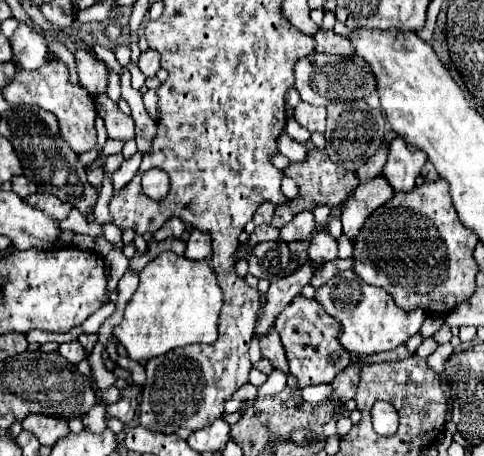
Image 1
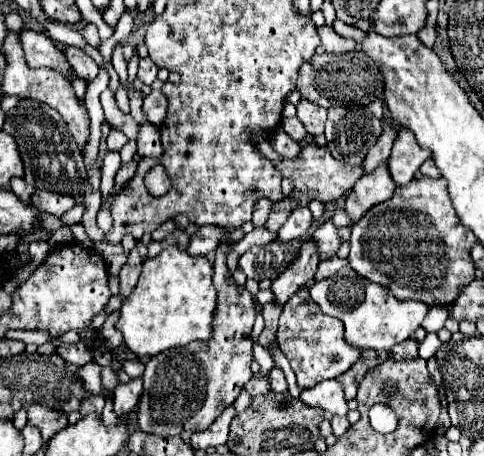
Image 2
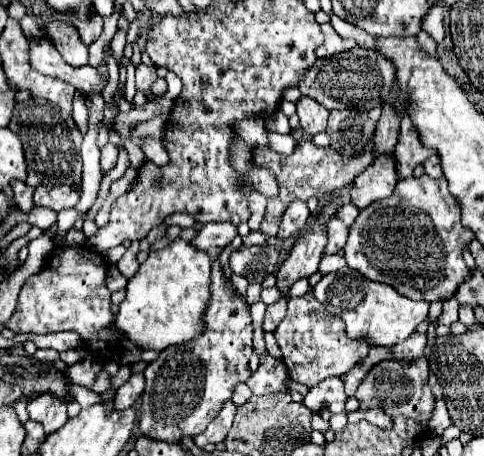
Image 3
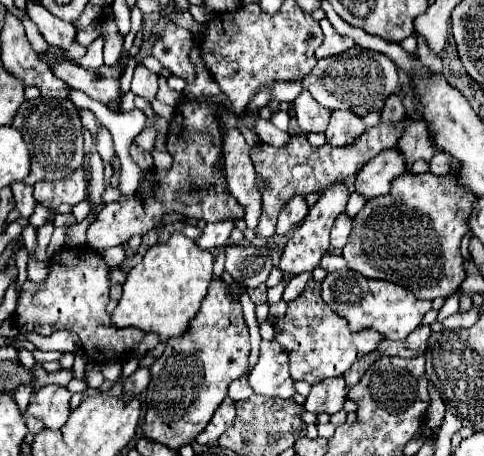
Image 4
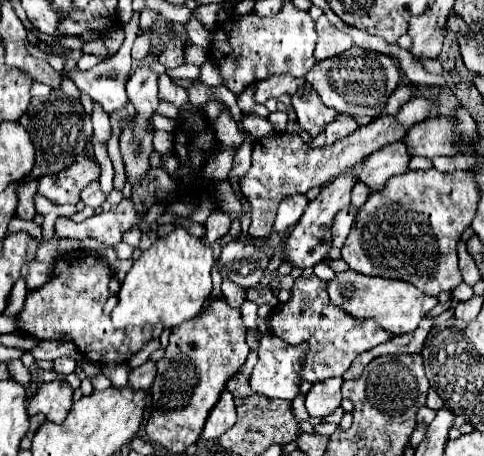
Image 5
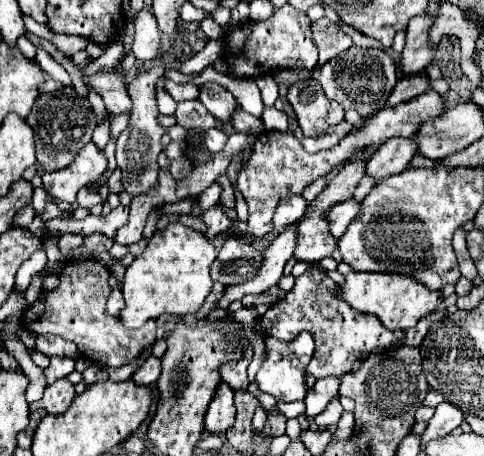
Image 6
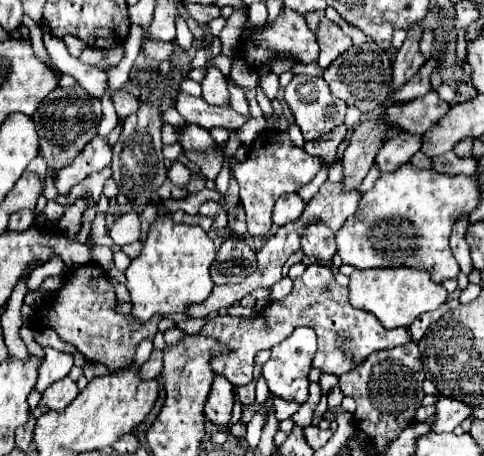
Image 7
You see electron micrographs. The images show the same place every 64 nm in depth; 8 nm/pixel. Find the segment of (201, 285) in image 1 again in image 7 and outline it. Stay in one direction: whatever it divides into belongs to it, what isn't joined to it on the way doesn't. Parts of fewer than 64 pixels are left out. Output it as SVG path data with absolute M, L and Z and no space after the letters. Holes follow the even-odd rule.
M160 214L158 220L150 226L142 254L134 258L124 272L126 288L132 302L130 316L136 322L144 324L154 314L186 312L190 306L204 302L214 288L214 282L208 272L214 256L214 242L200 226L176 224L164 214Z

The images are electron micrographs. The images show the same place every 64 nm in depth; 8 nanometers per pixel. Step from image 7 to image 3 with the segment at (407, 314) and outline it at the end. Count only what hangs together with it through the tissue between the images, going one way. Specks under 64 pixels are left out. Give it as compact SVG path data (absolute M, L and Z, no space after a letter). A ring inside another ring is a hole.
M344 266L338 272L322 276L322 280L312 288L312 292L328 314L334 314L344 320L348 338L368 340L370 346L386 348L406 340L416 330L416 326L428 316L430 306L428 302L414 302L406 296L400 296L388 284L360 278L360 274L348 266Z

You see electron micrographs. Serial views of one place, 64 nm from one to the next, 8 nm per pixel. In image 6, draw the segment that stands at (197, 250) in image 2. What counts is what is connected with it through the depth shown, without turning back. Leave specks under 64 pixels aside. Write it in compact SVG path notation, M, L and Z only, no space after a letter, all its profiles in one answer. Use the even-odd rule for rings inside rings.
M218 208L208 210L208 212L202 216L202 220L204 220L204 222L206 222L206 226L208 226L208 232L204 234L208 240L212 240L214 236L218 236L218 234L226 232L226 230L232 226L230 218L228 218L222 210L218 210Z

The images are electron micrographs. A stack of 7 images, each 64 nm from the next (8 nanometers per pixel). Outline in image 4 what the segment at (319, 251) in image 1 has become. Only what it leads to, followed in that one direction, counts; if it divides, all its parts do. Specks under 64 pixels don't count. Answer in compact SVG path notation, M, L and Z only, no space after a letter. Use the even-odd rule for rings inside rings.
M340 214L336 220L334 220L334 226L332 226L332 234L330 234L330 248L336 250L336 248L344 248L348 236L350 236L350 228L352 228L352 220L346 216L346 214Z

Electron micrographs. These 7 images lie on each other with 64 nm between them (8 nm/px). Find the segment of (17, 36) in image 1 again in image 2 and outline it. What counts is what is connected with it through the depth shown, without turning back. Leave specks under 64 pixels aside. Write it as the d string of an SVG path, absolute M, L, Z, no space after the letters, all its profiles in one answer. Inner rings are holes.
M20 30L20 44L24 48L24 58L30 68L52 68L70 76L70 64L64 60L54 42L40 32Z

